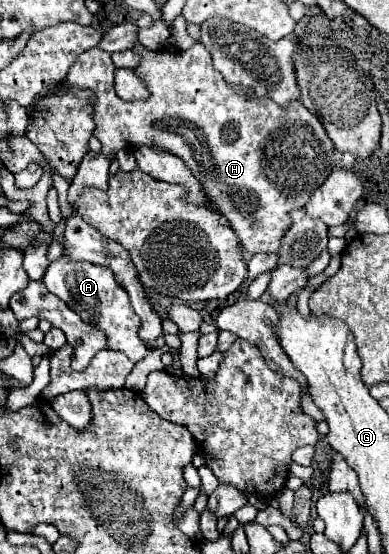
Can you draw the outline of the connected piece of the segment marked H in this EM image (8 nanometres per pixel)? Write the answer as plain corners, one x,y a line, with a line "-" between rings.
196,43
190,51
180,51
180,49
178,49
178,51
176,51
176,49
158,49
158,51
150,51
150,49
146,49
144,45
138,45
136,51
142,55
142,63
140,63
140,67
136,67
136,71
138,71
138,77
144,79
144,83
146,83
146,87
148,87
148,91
150,91
150,99
148,99
148,101
132,101
132,103
128,103
128,101
122,101
122,99
116,95
114,88
115,65
112,63
112,59
110,59
110,53
106,53
106,51
98,49
98,47
92,47
92,49
84,51
84,53
76,59
76,63
70,67
70,71
68,71
68,77
66,77
66,83
68,83
68,85
84,87
84,89
88,87
88,89
92,89
92,91
98,95
96,105
94,105
94,109
96,109
96,113
94,113
94,123
96,123
94,137
100,139
100,143
102,143
102,153
104,153
104,155
112,155
112,153
116,153
116,151
120,151
120,149
136,149
136,147
140,147
140,145
152,145
152,147
166,149
166,151
178,155
180,159
186,161
186,165
188,165
190,171
194,173
194,177
200,179
200,183
204,185
206,193
210,195
210,199
212,199
214,205
218,207
218,213
220,213
222,217
228,219
228,223
230,223
230,227
236,231
236,235
238,235
242,247
244,247
248,253
252,253
252,255
254,255
254,253
276,253
276,251
278,251
278,245
280,245
280,241
282,241
282,237
284,237
284,233
286,233
286,229
290,227
290,217
288,217
288,213
290,213
292,209
296,209
296,207
306,205
308,199
310,199
310,195
322,185
322,181
328,177
328,173
330,173
330,171
334,169
334,165
336,165
336,159
334,159
334,145
332,145
332,141
328,139
328,135
326,135
322,123
318,123
318,119
302,105
302,101
292,103
290,109
280,109
280,107
274,105
272,101
258,103
258,101
254,101
254,99
246,99
246,97
238,95
230,85
226,85
226,81
222,79
222,75
212,67
212,57
210,57
210,53
202,47
202,43

